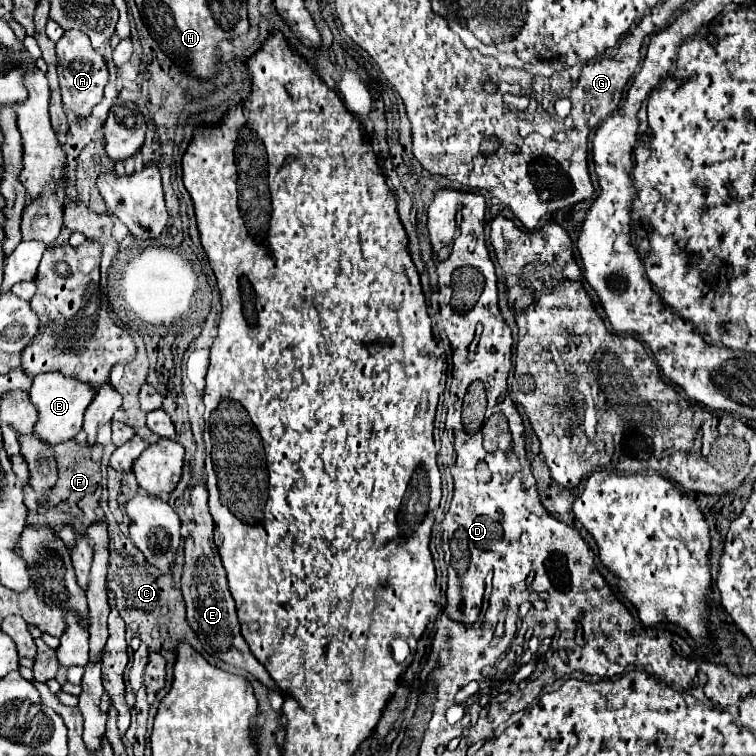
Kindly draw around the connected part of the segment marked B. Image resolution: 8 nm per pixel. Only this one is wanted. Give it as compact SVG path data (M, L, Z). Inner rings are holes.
M51 372L51 374L37 374L33 378L33 386L29 390L29 398L37 408L37 424L35 424L35 438L39 438L41 442L49 444L49 446L57 446L63 444L67 440L73 440L77 436L77 432L81 430L83 424L83 412L89 406L89 402L93 400L95 390L75 378L65 378L59 372Z

